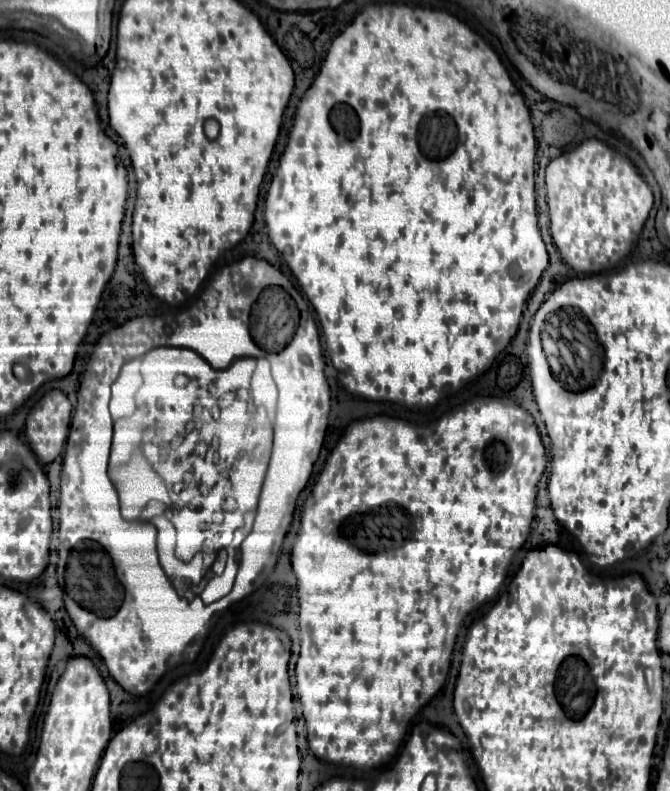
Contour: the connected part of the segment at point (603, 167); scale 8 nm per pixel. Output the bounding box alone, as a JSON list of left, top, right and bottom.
[546,139,652,275]

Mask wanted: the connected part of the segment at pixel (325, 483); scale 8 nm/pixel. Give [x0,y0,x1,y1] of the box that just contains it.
[292,397,546,769]

